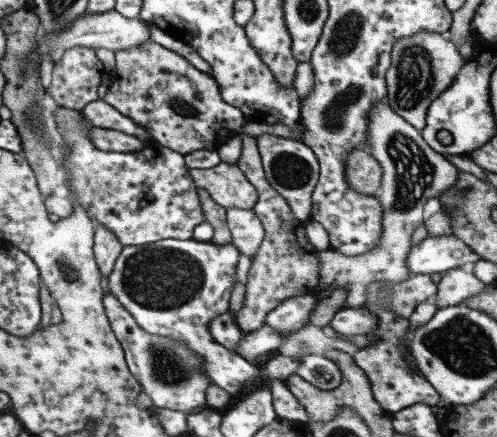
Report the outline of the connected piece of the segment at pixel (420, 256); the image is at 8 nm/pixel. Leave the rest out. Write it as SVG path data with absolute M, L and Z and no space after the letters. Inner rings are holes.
M453 235L423 238L410 247L405 264L411 275L432 275L455 267L469 267L479 259L478 254Z

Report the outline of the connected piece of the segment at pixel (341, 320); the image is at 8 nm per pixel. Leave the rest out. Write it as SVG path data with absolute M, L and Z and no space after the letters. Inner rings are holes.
M341 308L328 322L328 325L338 334L353 336L353 334L371 334L376 327L376 318L372 312L359 309Z

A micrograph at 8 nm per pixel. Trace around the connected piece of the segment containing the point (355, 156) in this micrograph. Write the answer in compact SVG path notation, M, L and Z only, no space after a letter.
M354 149L346 158L346 181L348 185L363 194L375 195L380 188L382 170L378 162L363 150Z

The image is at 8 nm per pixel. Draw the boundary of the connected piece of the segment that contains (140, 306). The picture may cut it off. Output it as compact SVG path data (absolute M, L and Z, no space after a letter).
M203 220L194 227L192 239L189 240L165 239L141 246L122 246L108 274L108 292L119 301L143 332L178 340L191 352L200 356L202 370L211 384L226 390L231 396L257 385L270 384L273 379L284 380L289 373L295 373L304 378L309 384L315 385L315 388L324 391L333 390L340 383L341 371L331 359L323 355L308 354L292 357L279 354L271 358L266 367L258 367L213 340L208 324L215 316L229 312L229 299L236 280L236 264L240 252L237 249L238 246L233 246L231 243L211 243L213 230L207 221Z

